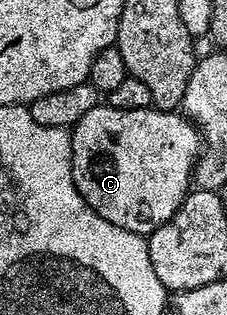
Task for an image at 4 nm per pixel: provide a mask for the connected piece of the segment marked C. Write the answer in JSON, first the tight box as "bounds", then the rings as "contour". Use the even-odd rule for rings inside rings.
{"bounds":[71,106,201,237],"contour":[[[100,106],[89,110],[71,132],[73,182],[85,202],[105,222],[148,237],[183,205],[193,184],[195,162],[201,151],[201,132],[186,115],[154,106],[141,110],[117,110]]]}

